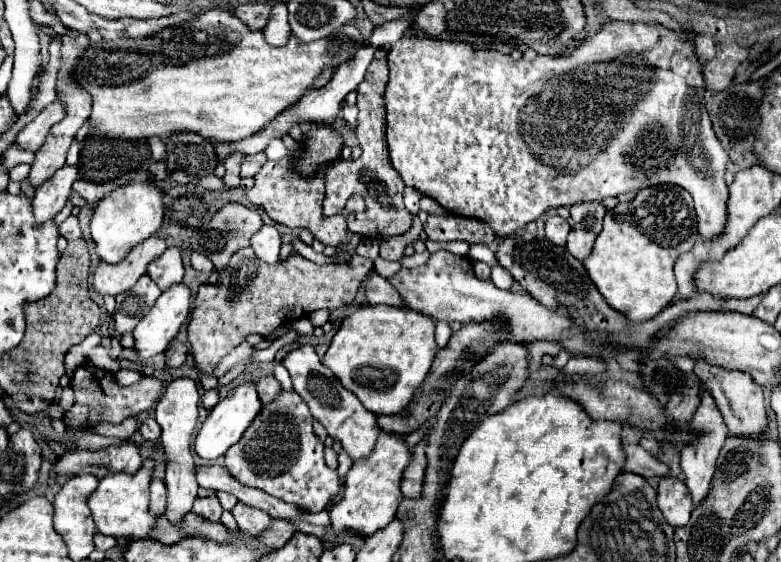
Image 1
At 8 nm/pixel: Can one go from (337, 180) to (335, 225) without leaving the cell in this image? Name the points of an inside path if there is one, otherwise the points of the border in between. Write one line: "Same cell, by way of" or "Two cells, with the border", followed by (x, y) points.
Two cells, with the border (324, 180), (324, 216), (330, 217), (341, 214), (343, 207), (345, 207), (347, 201), (354, 194), (360, 194), (364, 200)

